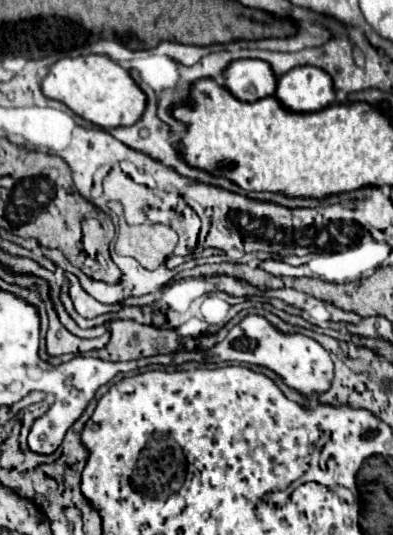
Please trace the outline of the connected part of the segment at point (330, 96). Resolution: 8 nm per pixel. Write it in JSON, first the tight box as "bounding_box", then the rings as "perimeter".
{"bounding_box":[274,66,336,112],"perimeter":[[[316,66],[292,68],[280,76],[274,96],[292,112],[316,112],[336,102],[332,76]]]}

